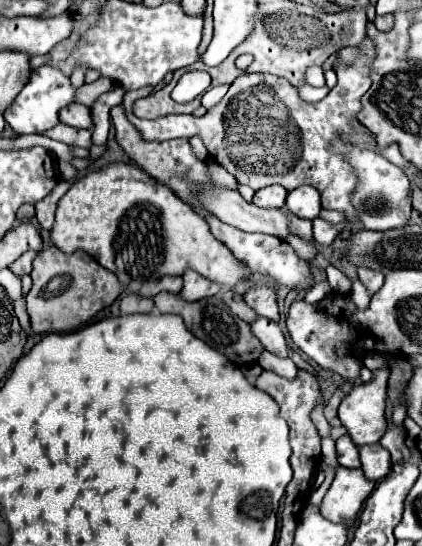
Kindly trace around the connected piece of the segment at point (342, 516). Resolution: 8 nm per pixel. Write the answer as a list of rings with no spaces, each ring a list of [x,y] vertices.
[[[339,467],[329,491],[323,497],[321,515],[333,523],[353,525],[373,487],[375,483],[367,481],[361,469]]]

